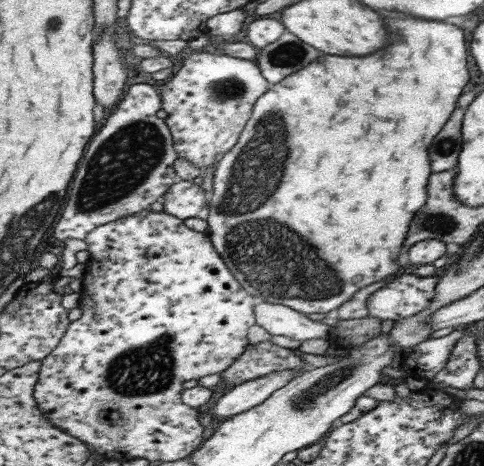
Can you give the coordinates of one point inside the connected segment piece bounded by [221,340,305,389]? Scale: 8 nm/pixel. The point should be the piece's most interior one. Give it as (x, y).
(261, 359)

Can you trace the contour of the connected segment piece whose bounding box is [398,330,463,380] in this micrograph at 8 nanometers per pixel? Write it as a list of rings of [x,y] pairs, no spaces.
[[[455,330],[439,338],[431,338],[402,349],[398,367],[405,376],[430,380],[444,368],[445,362],[455,342],[463,336],[463,331]]]

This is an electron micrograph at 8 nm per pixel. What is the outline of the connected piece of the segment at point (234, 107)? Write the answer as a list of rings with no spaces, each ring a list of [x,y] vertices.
[[[213,50],[194,51],[183,59],[182,67],[173,78],[157,82],[164,96],[163,115],[175,140],[176,151],[203,170],[215,164],[215,158],[233,150],[240,142],[241,133],[253,116],[256,102],[272,87],[256,60],[235,58]]]

